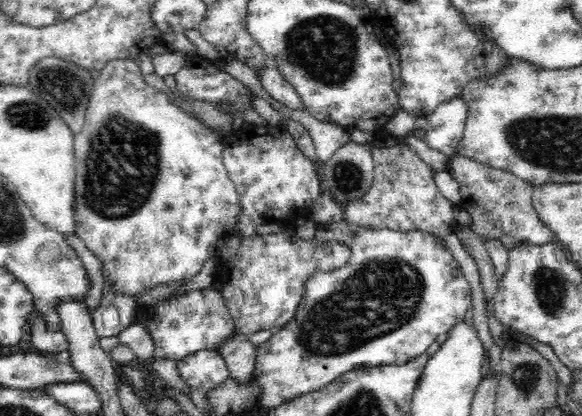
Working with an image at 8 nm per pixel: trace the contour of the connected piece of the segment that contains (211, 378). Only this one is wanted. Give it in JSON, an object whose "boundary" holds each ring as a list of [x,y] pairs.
{"boundary":[[[200,350],[183,357],[178,372],[188,387],[208,392],[230,377],[222,354],[218,350]]]}

